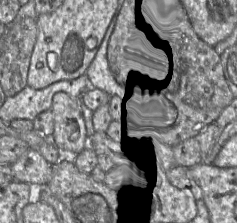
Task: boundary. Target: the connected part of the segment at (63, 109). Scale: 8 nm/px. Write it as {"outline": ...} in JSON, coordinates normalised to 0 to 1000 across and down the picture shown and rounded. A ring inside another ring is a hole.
{"outline":[[[253,408],[228,422],[215,480],[228,529],[219,641],[245,673],[291,673],[325,691],[359,664],[367,614],[329,444]]]}

